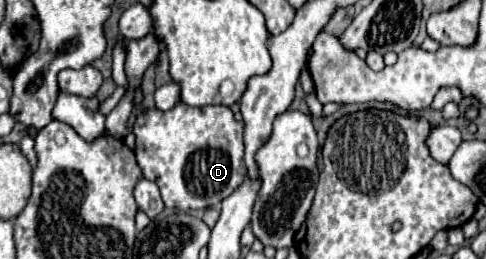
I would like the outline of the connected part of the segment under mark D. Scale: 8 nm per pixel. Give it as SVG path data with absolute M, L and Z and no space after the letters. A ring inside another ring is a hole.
M176 104L172 110L162 112L158 108L144 108L136 118L132 132L136 134L136 160L146 180L158 184L162 200L170 208L180 210L204 210L218 206L230 196L246 178L244 164L244 122L236 120L228 106L188 106Z

